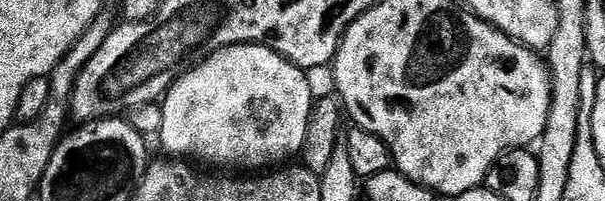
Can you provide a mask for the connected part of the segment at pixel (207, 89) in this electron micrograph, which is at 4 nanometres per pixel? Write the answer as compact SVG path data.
M233 45L220 49L194 68L187 69L186 74L170 86L160 105L162 145L171 158L219 165L222 171L266 171L281 166L289 162L286 161L289 157L297 158L301 154L308 135L316 93L310 90L310 81L306 77L309 76L297 65L266 45Z

